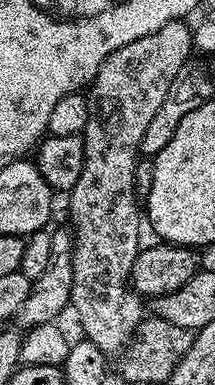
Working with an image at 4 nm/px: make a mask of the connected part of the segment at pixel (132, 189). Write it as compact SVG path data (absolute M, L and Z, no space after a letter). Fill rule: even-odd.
M181 19L166 23L166 27L158 27L158 31L150 35L142 35L142 39L134 39L134 43L118 47L118 51L104 60L98 75L86 89L90 107L90 119L82 134L86 159L82 165L82 175L78 175L78 183L74 183L67 194L68 213L72 216L70 229L74 234L74 283L70 305L73 310L76 308L76 317L84 332L81 334L106 355L123 354L135 337L137 327L146 317L145 302L137 296L130 284L134 259L142 248L142 205L136 195L136 162L142 157L140 144L142 135L146 135L146 127L154 119L158 107L162 107L166 91L170 91L170 83L174 83L174 75L178 75L178 71L182 71L184 64L193 56L192 35L193 26Z

